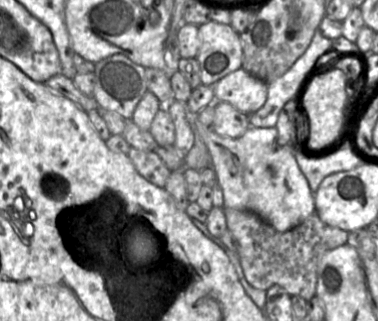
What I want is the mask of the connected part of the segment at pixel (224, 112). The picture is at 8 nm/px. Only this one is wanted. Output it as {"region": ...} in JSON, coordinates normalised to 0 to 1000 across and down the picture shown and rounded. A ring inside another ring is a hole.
{"region":[[[601,318],[569,330],[561,405],[582,424],[606,430],[638,427],[664,396],[659,358],[627,343]]]}

